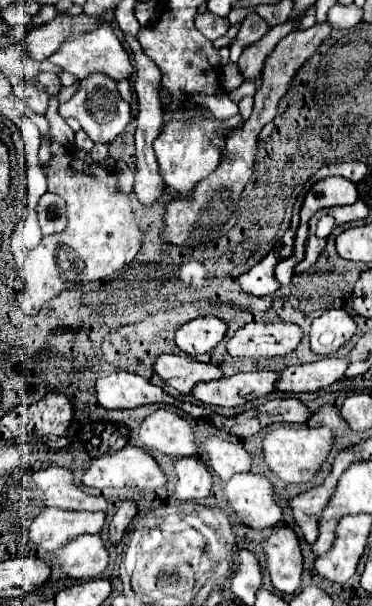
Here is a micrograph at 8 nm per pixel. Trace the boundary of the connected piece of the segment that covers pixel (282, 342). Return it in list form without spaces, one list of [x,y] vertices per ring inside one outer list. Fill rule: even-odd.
[[[249,322],[227,342],[231,356],[285,356],[293,352],[303,332],[289,322]]]

